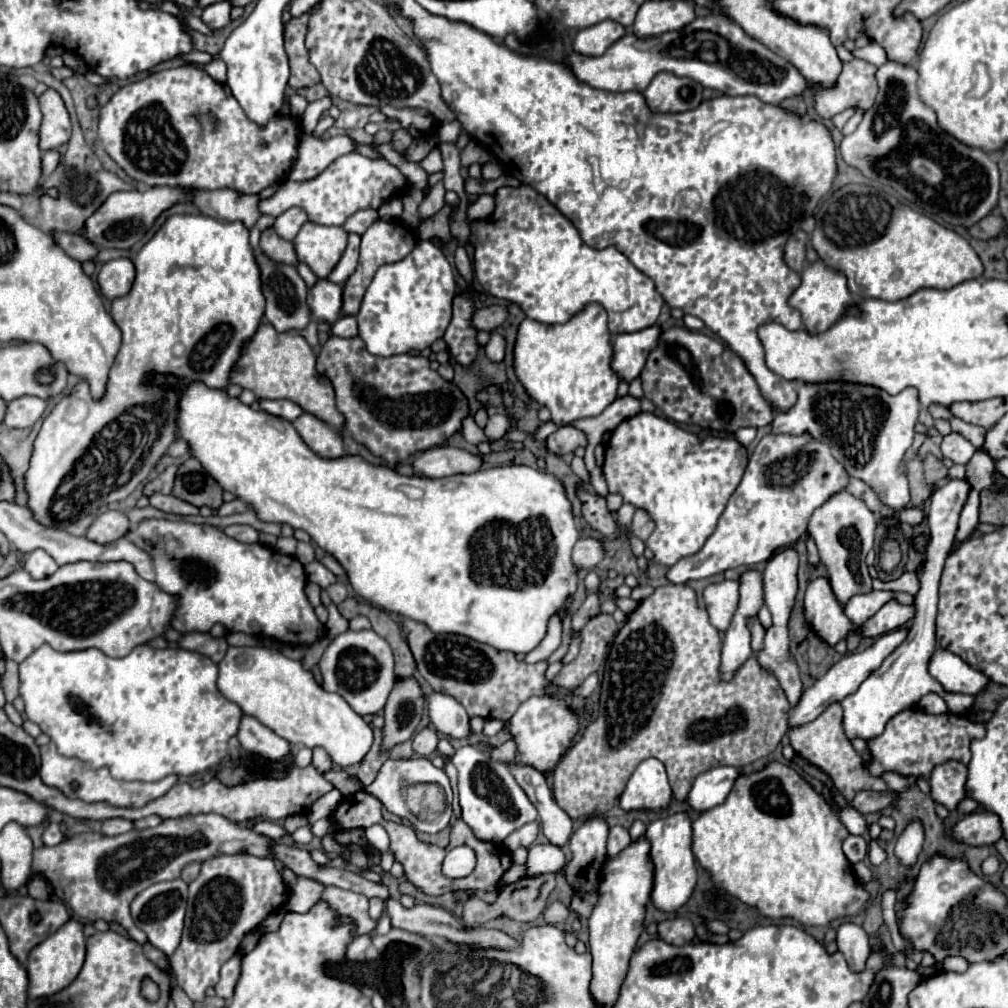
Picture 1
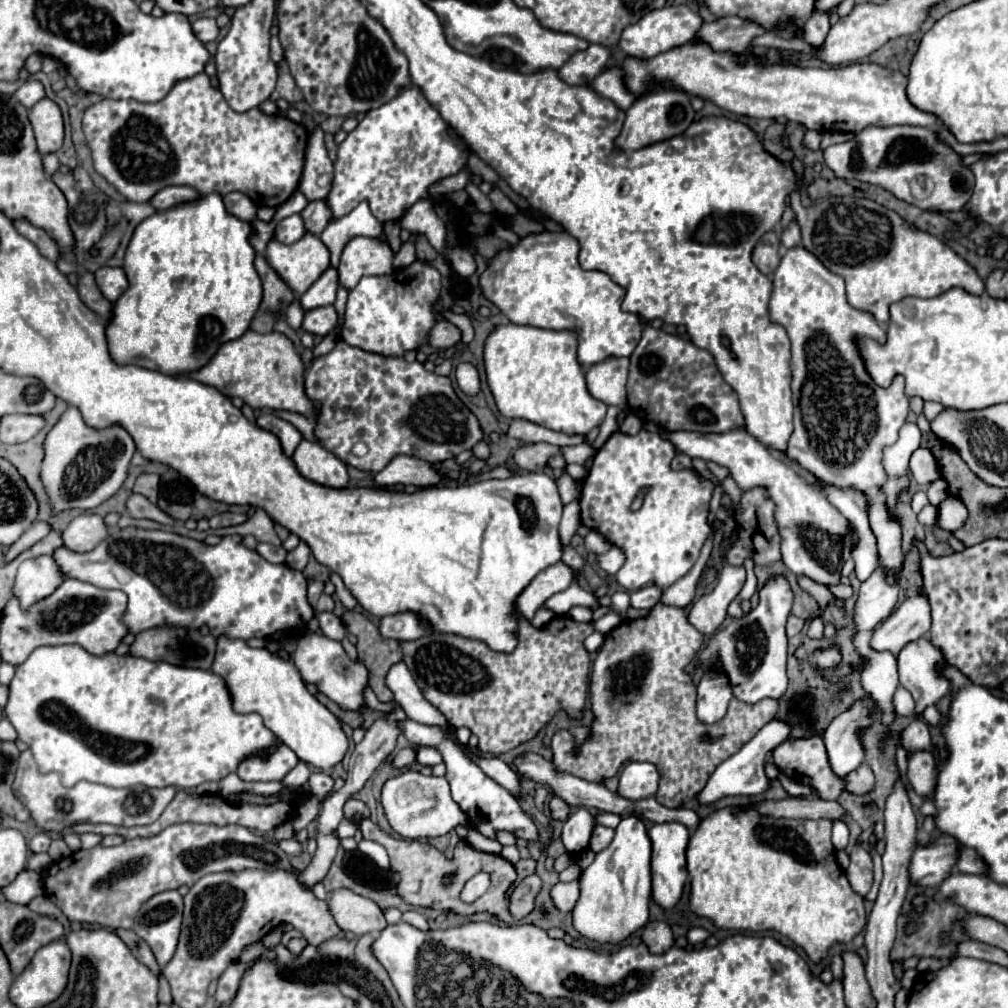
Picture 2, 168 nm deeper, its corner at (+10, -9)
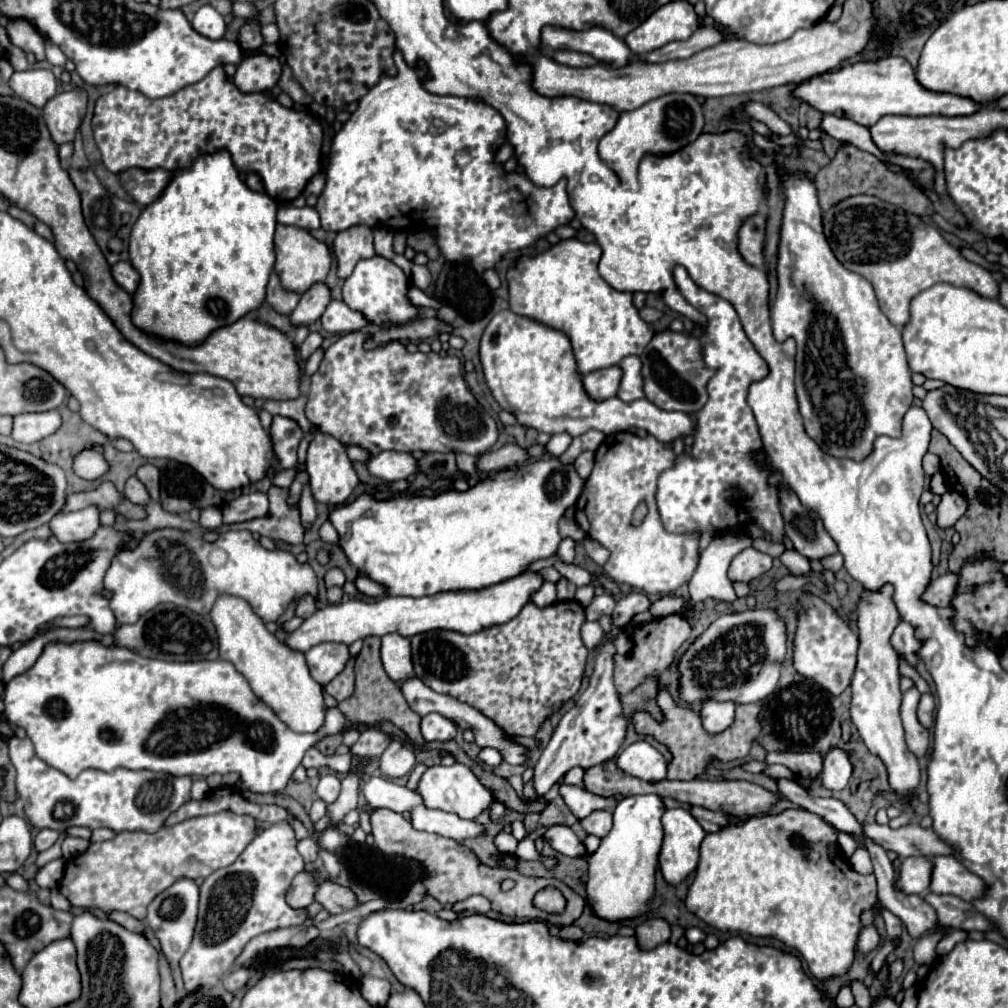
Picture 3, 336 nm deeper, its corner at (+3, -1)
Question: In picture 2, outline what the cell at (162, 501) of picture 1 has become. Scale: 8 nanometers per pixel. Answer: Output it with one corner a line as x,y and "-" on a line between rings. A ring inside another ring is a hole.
137,493
129,495
129,499
127,499
127,513
129,513
129,517
151,519
151,521
157,521
157,523
163,523
163,525
173,525
175,523
157,505
149,503
149,499
145,499
143,495
137,495

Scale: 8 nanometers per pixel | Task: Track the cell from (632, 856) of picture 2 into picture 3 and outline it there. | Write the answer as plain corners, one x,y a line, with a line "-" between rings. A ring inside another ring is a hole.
632,795
622,799
614,809
614,827
602,839
600,847
592,855
584,855
588,861
588,881
586,881
586,901
592,913
606,921
624,921
634,919
650,911
654,891
656,891
656,865
658,853
662,847
662,823
660,817
664,813
662,799
658,795

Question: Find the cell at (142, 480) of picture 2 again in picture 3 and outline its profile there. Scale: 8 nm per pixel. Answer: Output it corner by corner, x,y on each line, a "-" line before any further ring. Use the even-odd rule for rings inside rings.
142,465
136,473
136,477
146,485
152,501
158,501
158,487
160,487
160,471
154,465

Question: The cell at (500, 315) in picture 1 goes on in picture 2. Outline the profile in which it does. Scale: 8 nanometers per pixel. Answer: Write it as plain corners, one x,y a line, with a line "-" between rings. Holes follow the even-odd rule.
439,319
439,321
431,327
431,331
429,331
429,335
427,335
427,343
429,343
431,347
437,347
437,349
453,347
453,345
457,345
459,341
461,341
461,331
459,331
455,325
451,325
449,321
445,321
445,319

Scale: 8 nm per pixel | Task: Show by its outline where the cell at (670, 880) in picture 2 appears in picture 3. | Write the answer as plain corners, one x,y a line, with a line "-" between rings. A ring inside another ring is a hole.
668,809
662,815
664,843
660,849
660,871
670,885
678,885
698,865
698,847
704,829
688,809

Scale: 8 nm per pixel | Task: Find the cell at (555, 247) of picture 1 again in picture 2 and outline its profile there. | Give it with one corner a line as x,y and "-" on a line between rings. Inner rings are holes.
541,233
541,235
529,235
521,239
519,245
513,249
501,251
497,257
493,257
487,271
481,275
479,283
483,289
483,295
493,301
511,323
517,325
531,325
541,329
555,329
555,331
575,331
577,333
577,361
581,367
591,367
595,363
601,363
611,357
629,357
633,349
637,347
641,339
643,325
637,315
621,311
621,287
609,279
609,275
601,271
583,271
579,261
579,243
569,233

